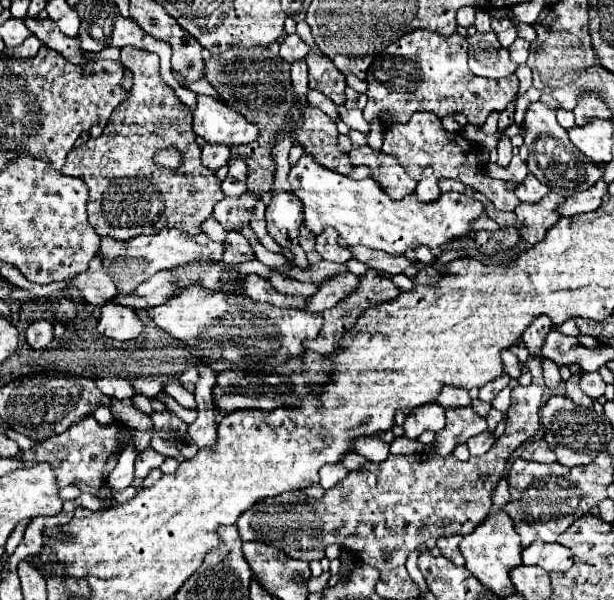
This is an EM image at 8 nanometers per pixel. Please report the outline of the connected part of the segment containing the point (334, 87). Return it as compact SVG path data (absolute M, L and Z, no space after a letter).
M311 46L305 62L309 66L309 88L323 92L335 104L343 104L347 82L345 76L333 66L333 60L317 52L317 46Z

